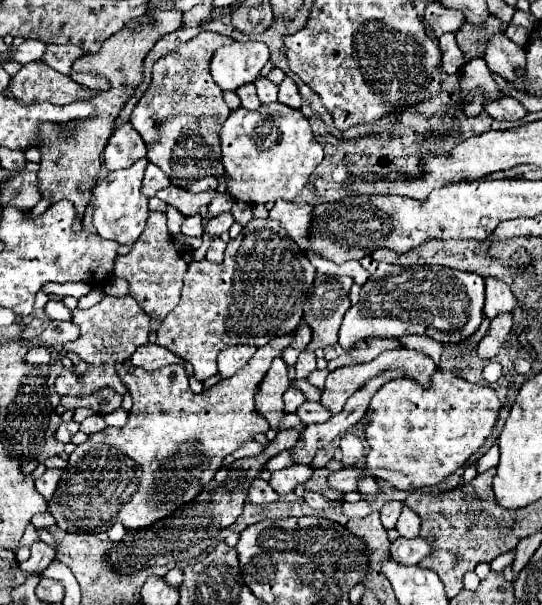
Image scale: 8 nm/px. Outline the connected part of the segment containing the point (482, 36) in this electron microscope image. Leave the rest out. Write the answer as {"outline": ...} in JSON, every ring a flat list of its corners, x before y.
{"outline":[[490,16,488,22,484,22,484,26,472,26,472,24,464,24,458,32,456,32,456,40,458,40,458,48,464,52,464,62,470,62,474,58,482,58,484,50,486,50,486,42,496,34,496,32,504,32,508,26,502,24,502,20,498,20,496,16]]}

